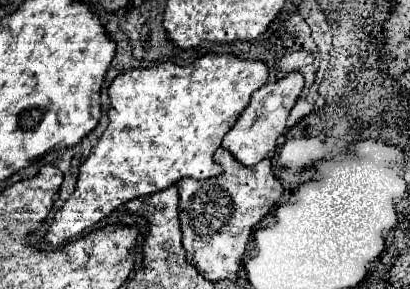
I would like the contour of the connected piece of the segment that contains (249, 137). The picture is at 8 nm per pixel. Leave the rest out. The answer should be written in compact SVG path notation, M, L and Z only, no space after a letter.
M289 72L279 82L265 84L259 90L255 90L251 96L251 102L245 106L245 110L241 112L241 116L237 118L233 128L225 134L221 146L225 150L229 150L243 166L253 166L253 164L261 162L263 158L267 158L267 154L271 150L275 150L279 136L285 130L285 122L289 118L289 112L295 106L297 98L301 96L303 88L305 88L303 74L301 72Z

